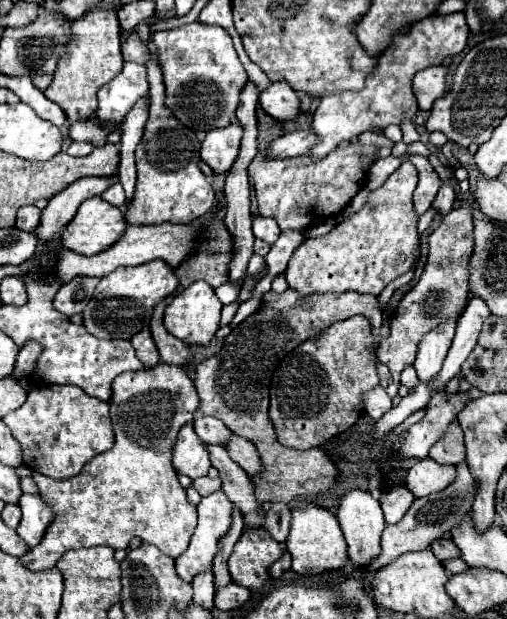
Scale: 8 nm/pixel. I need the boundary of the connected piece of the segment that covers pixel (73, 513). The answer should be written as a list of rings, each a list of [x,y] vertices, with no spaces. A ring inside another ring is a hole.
[[[158,363],[152,369],[118,375],[112,383],[112,391],[110,419],[116,435],[114,447],[94,457],[82,467],[78,475],[70,479],[58,481],[40,473],[34,473],[32,477],[42,497],[46,497],[50,505],[54,505],[54,521],[50,523],[50,529],[46,529],[46,537],[40,541],[40,545],[20,557],[20,563],[30,571],[52,569],[66,551],[78,547],[108,545],[112,549],[126,549],[130,539],[134,537],[142,539],[144,543],[156,545],[162,553],[174,559],[180,557],[188,547],[188,541],[196,529],[196,507],[188,503],[186,491],[178,481],[178,473],[172,465],[172,447],[180,427],[192,421],[194,411],[198,409],[198,393],[194,389],[194,383],[182,367]]]

